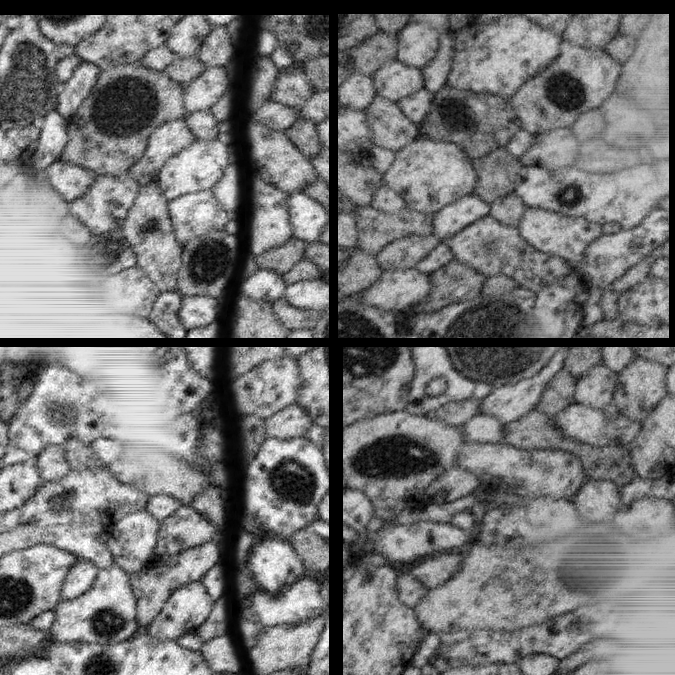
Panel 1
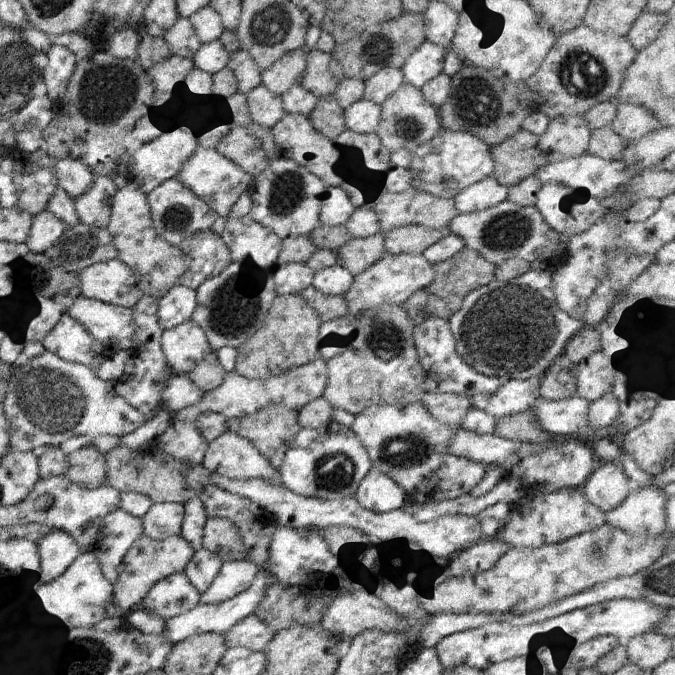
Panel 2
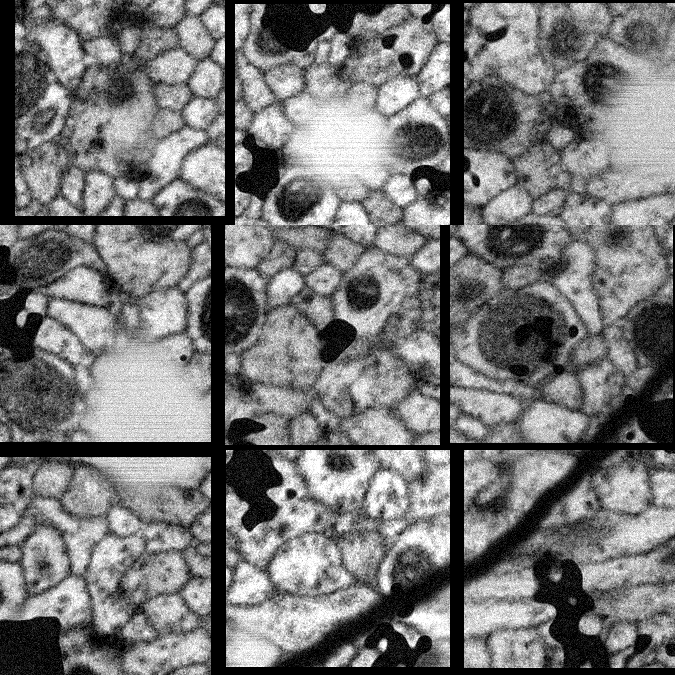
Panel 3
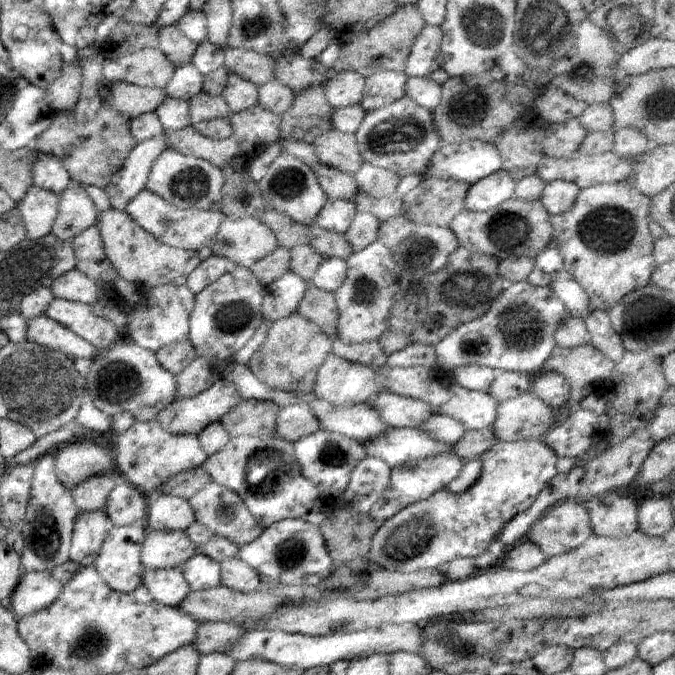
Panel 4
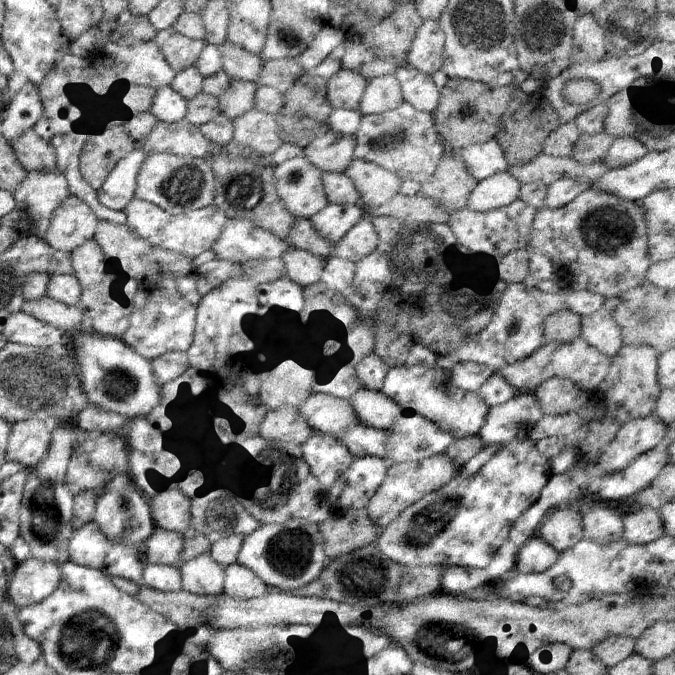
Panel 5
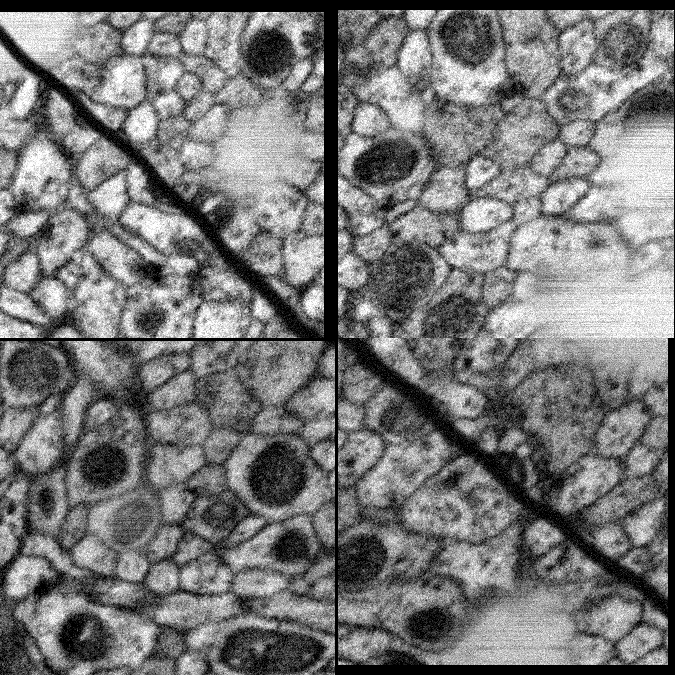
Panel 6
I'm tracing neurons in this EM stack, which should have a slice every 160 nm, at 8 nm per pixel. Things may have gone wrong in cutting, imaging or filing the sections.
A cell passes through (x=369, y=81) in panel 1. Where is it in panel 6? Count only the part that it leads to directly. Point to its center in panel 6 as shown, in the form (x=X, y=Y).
(x=369, y=121)

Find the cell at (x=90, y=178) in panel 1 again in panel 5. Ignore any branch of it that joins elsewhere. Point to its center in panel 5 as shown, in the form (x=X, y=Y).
(x=73, y=223)

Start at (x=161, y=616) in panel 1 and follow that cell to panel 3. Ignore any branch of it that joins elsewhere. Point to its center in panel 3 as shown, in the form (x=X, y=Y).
(x=169, y=614)

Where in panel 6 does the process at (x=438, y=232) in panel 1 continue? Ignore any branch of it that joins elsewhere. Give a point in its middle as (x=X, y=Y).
(x=481, y=216)

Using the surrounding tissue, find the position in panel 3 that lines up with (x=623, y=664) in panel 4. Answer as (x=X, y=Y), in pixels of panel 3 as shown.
(x=626, y=642)

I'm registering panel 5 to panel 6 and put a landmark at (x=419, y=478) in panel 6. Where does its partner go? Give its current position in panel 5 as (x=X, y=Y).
(x=415, y=502)

